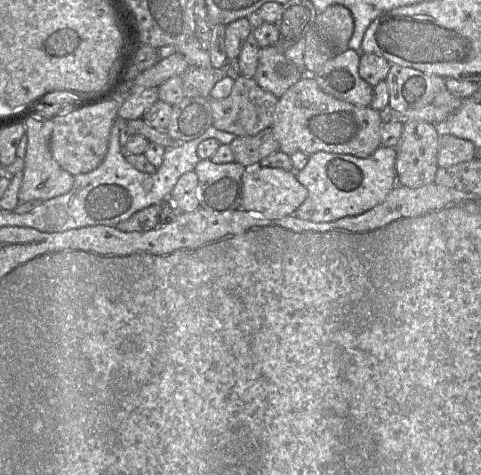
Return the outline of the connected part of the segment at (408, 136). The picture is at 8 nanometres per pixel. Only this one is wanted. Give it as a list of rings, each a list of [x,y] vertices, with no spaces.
[[[427,122],[403,124],[396,150],[397,185],[420,188],[435,180],[440,129]]]

